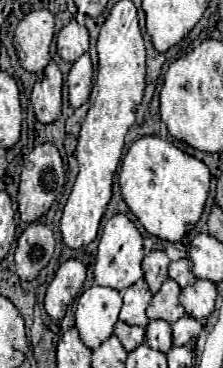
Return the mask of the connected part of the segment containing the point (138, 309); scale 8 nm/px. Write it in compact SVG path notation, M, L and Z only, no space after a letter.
M138 280L130 288L122 290L122 298L124 298L124 306L120 310L120 320L126 324L146 326L148 324L146 308L152 298L152 292L148 290L146 280Z

